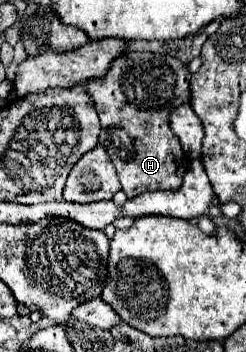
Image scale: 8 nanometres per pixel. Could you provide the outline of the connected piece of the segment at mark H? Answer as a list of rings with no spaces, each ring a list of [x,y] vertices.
[[[127,51],[113,61],[107,77],[87,83],[101,119],[99,143],[107,149],[127,199],[145,191],[177,191],[183,185],[189,161],[171,133],[169,113],[191,97],[187,75],[187,67],[175,57]]]

